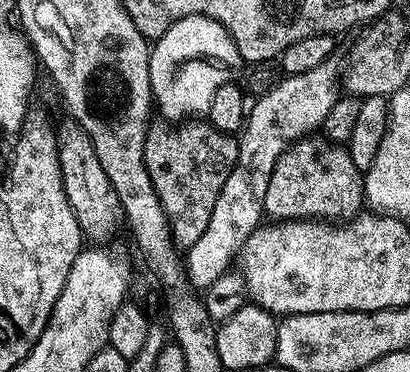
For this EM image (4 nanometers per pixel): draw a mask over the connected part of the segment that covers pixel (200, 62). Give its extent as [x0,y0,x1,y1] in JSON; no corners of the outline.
[149,16,243,122]

